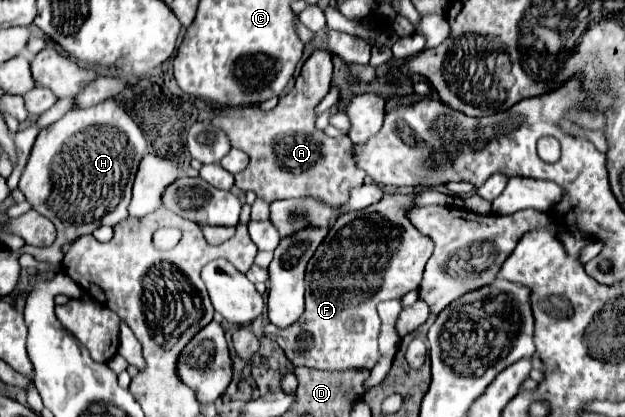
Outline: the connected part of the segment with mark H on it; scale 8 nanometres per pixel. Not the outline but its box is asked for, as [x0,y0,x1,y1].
[19,98,145,266]

